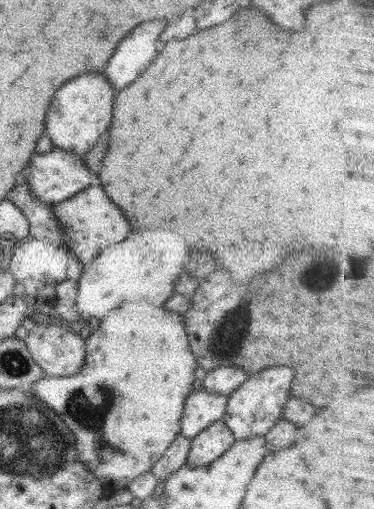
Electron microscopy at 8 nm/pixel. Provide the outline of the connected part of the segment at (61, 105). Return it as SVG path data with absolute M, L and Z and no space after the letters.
M83 73L77 79L67 81L53 97L45 119L46 134L50 137L53 147L63 148L83 156L107 132L113 119L113 99L115 88L103 73Z

